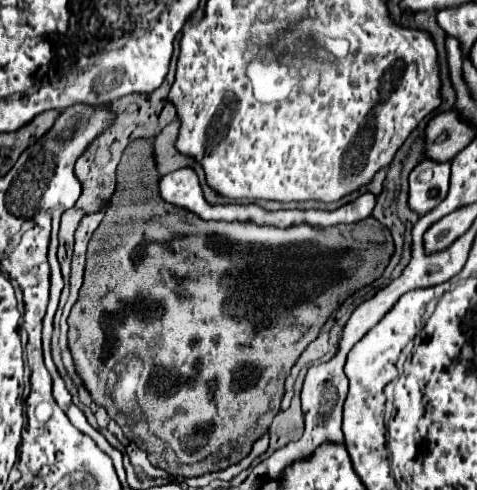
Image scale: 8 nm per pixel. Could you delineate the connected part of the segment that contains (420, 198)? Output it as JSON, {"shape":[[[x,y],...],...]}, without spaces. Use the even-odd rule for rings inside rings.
{"shape":[[[427,162],[425,166],[413,168],[413,172],[409,174],[407,204],[415,214],[423,216],[429,210],[433,210],[437,204],[441,204],[441,200],[445,200],[447,188],[449,188],[449,162],[445,164]],[[425,168],[431,170],[431,180],[419,182],[417,174],[421,174]]]}

